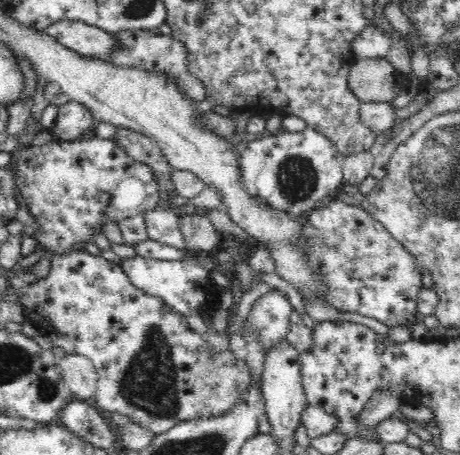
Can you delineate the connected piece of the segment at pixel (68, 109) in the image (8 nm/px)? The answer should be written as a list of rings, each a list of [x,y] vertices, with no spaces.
[[[65,102],[59,106],[58,115],[49,132],[58,141],[74,141],[91,129],[92,117],[85,105],[76,102]]]

